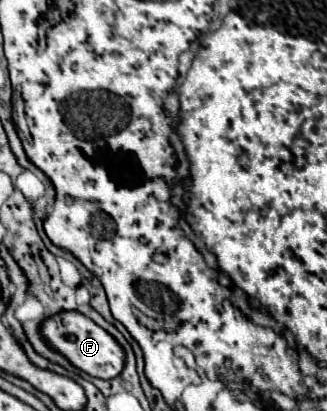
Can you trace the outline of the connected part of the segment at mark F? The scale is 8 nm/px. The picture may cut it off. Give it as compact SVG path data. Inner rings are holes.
M64 311L64 313L50 317L48 321L42 323L42 335L56 351L66 355L74 367L86 371L92 377L114 379L122 373L122 369L126 365L126 353L124 353L122 345L108 331L104 331L100 325L96 325L92 319L88 319L80 313Z

